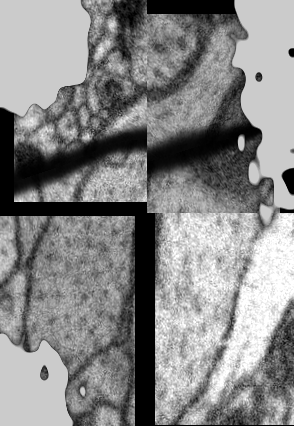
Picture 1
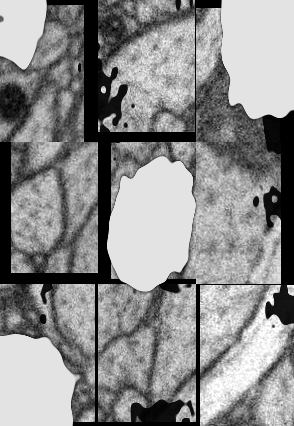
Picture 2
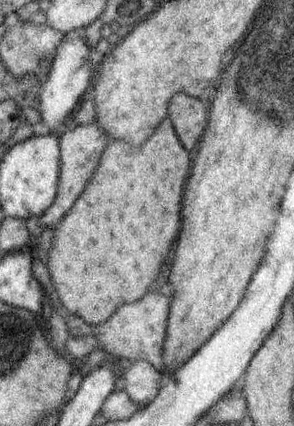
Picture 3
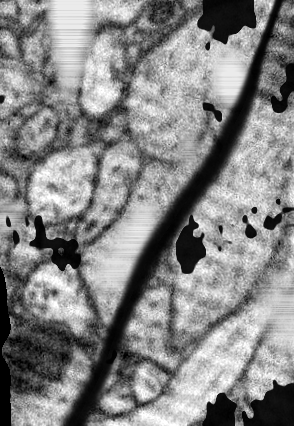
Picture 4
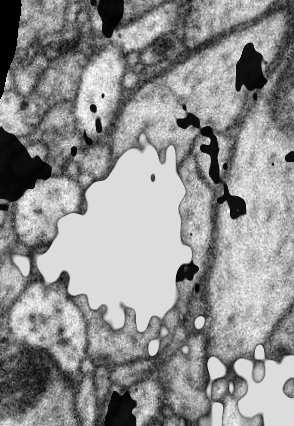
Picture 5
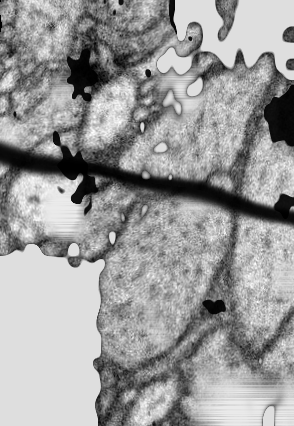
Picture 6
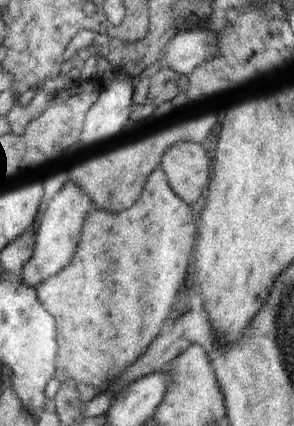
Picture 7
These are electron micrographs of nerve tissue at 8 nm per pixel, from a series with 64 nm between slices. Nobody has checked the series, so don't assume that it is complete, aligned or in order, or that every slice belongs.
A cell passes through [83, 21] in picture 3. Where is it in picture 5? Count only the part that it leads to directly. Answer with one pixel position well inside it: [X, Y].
[164, 20]

